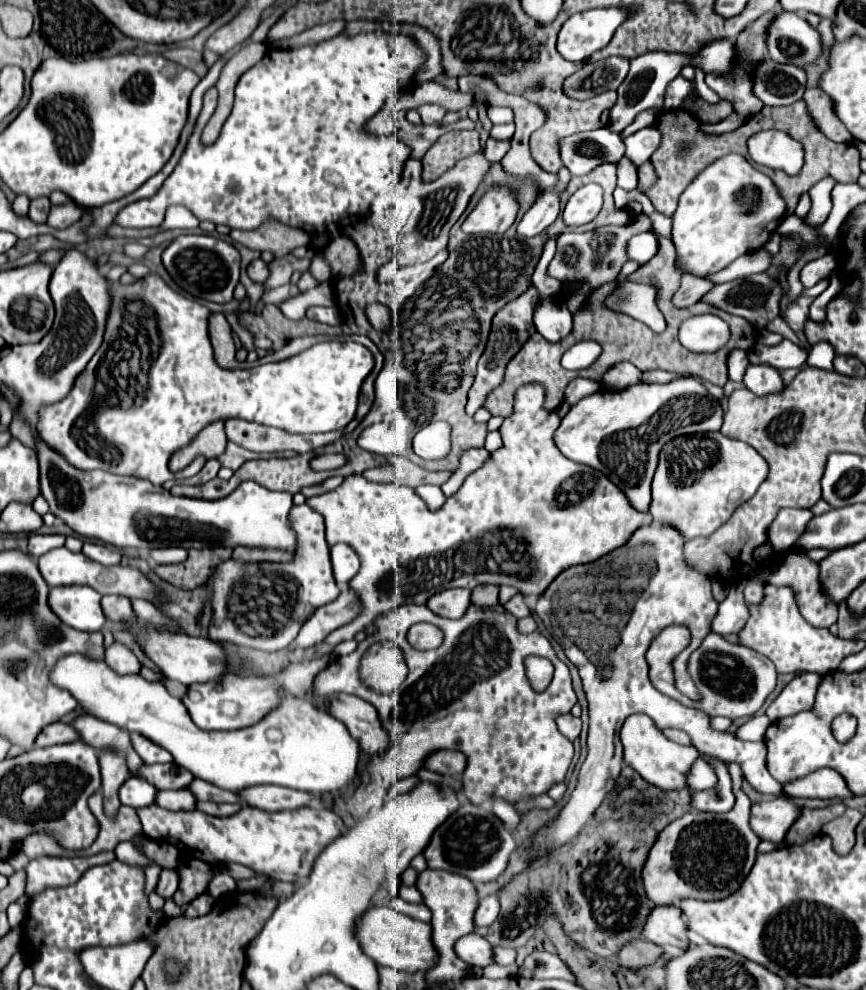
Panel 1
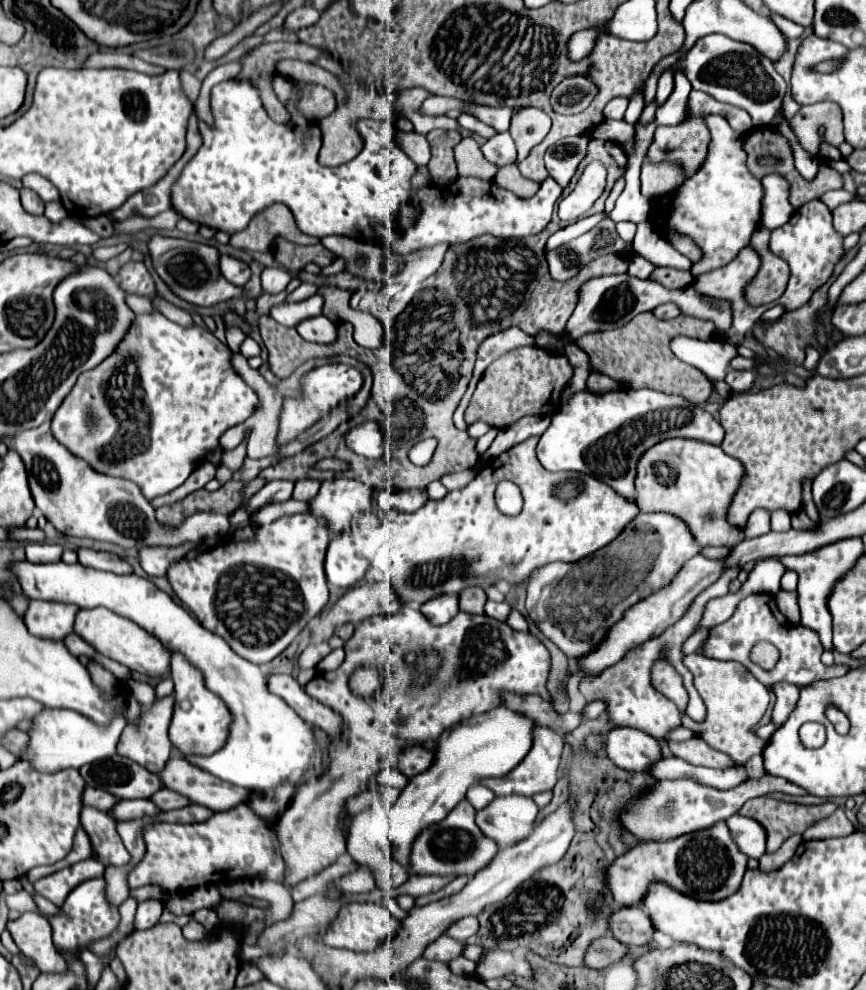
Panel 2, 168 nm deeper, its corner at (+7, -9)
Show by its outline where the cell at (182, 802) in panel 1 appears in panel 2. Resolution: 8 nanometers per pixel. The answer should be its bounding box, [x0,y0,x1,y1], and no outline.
[107,800,157,822]

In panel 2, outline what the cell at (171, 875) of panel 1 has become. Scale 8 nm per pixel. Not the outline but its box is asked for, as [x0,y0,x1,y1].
[135,900,163,930]

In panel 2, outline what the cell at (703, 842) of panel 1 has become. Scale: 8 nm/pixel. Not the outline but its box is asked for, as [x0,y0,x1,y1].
[605,822,745,906]

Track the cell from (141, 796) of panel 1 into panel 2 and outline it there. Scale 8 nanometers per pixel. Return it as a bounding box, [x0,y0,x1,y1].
[81,788,117,810]

